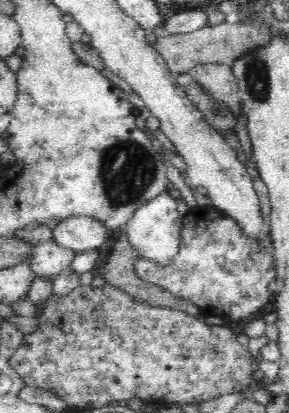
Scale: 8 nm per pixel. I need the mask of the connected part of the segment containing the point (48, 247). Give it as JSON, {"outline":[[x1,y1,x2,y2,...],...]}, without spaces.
{"outline":[[28,237,25,240,31,247,28,261,36,276,48,276,54,279,59,272,69,267,75,256,79,254,72,248,57,244,54,239,39,244,32,244]]}

